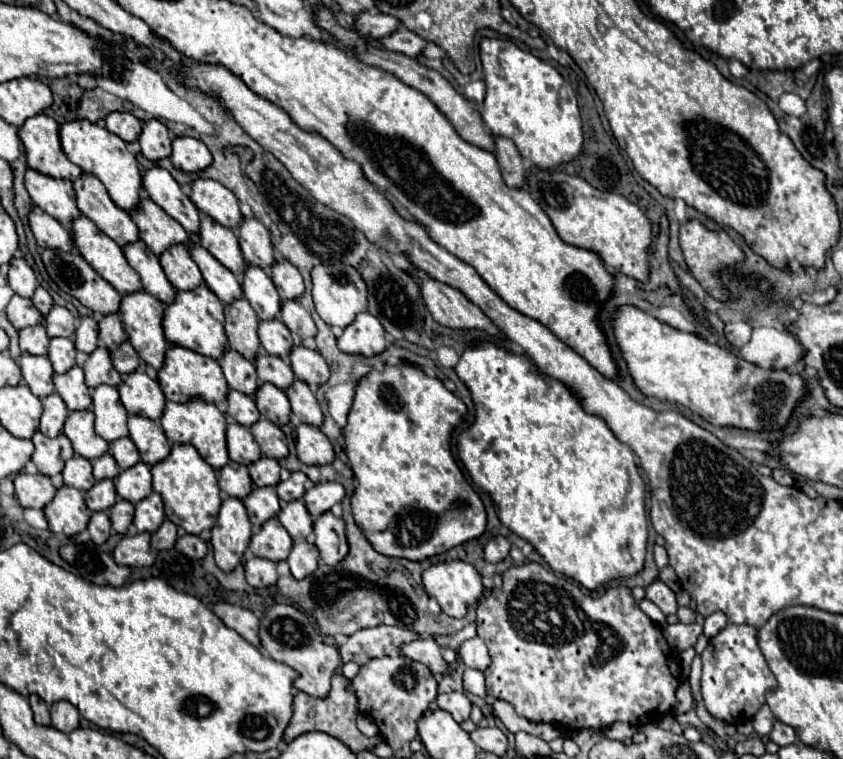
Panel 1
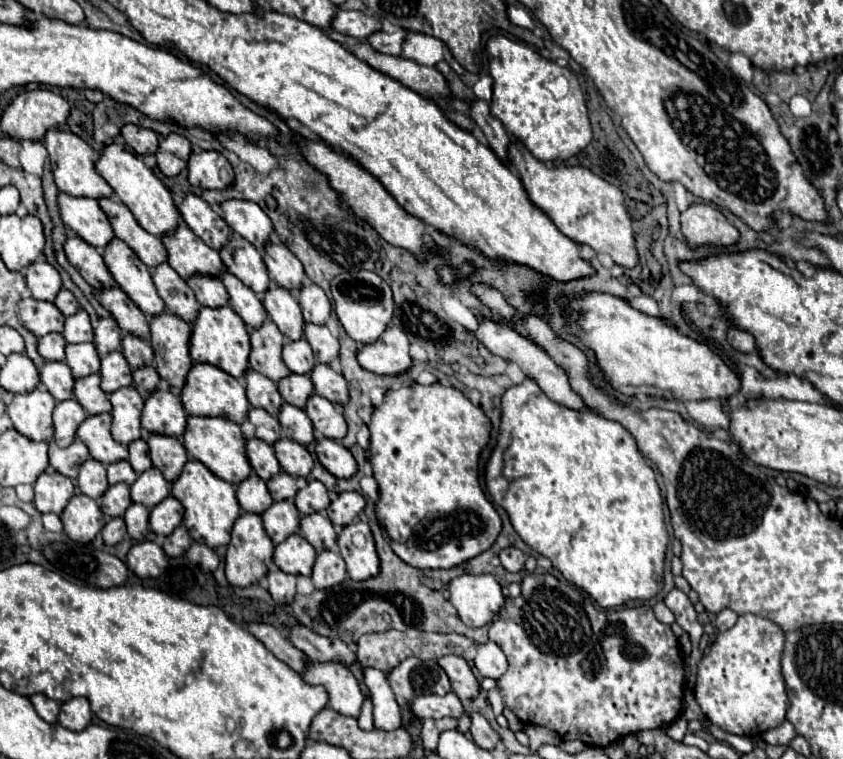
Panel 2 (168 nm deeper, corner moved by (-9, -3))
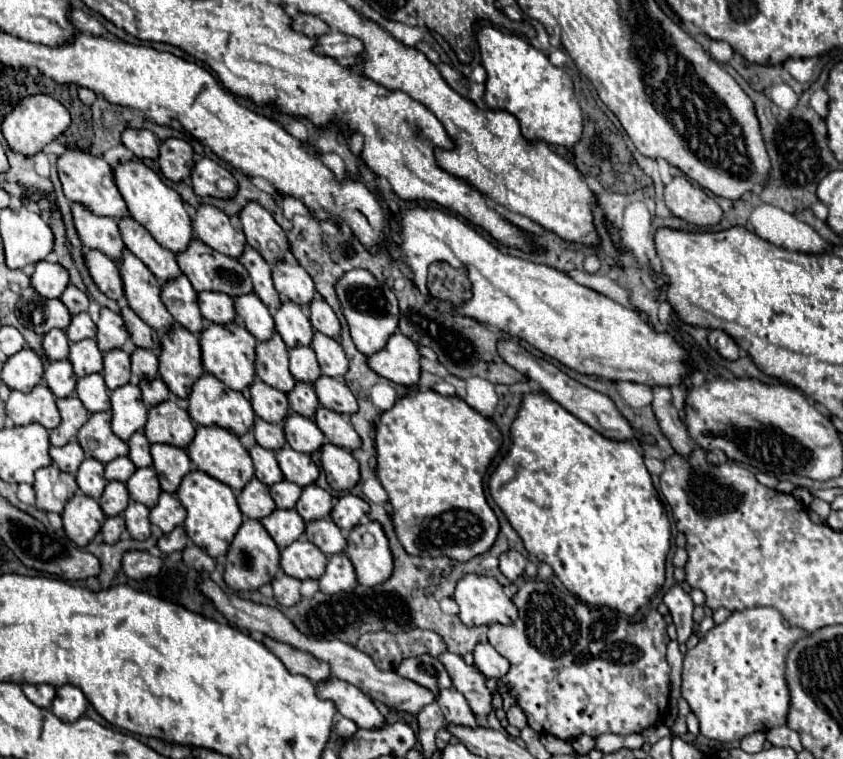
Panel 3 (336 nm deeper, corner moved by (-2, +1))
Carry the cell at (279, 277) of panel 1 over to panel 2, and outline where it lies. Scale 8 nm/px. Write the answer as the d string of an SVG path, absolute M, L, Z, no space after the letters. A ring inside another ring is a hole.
M308 283L300 289L300 307L304 313L306 323L316 323L316 325L324 325L330 317L330 301L326 297L326 293L316 287L314 283Z

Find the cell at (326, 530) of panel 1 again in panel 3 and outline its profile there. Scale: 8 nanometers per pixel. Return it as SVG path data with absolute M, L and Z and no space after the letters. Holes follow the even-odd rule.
M375 521L359 523L349 531L345 553L355 567L357 581L365 587L383 583L393 571L393 557L387 547L387 537Z

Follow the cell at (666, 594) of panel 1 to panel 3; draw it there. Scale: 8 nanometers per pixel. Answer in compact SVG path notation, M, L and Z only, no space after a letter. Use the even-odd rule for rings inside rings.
M673 585L671 589L665 591L663 595L663 603L667 605L671 617L673 617L673 623L677 627L677 641L679 643L685 643L691 635L691 627L693 627L693 601L691 597L679 587L679 585Z

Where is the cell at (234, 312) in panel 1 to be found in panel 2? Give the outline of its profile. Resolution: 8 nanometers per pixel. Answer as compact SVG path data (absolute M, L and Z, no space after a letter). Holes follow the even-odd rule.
M268 319L260 329L250 333L252 353L250 353L250 367L272 381L280 381L290 375L290 369L282 361L282 347L284 335L280 329Z

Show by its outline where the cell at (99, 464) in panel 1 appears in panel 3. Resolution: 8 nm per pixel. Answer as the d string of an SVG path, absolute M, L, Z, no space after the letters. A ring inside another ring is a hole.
M117 457L105 465L105 479L107 481L115 479L115 481L125 483L133 473L135 473L135 467L127 457Z

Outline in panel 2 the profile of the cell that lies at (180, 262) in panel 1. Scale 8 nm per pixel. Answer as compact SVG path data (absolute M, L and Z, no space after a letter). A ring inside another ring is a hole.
M194 275L192 279L188 279L188 285L192 287L192 291L196 293L196 299L202 307L224 307L228 305L228 291L222 285L222 281L218 279L204 279L202 275Z

